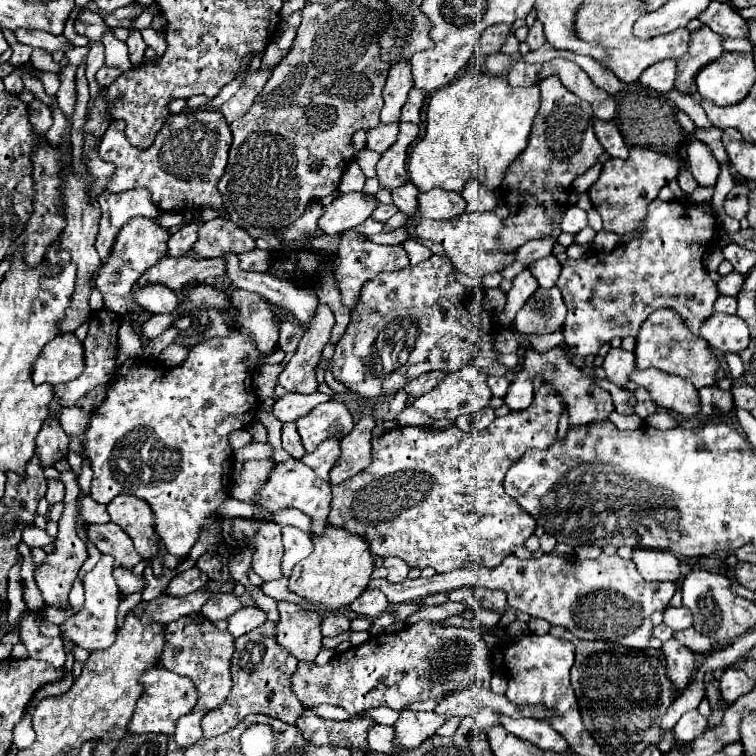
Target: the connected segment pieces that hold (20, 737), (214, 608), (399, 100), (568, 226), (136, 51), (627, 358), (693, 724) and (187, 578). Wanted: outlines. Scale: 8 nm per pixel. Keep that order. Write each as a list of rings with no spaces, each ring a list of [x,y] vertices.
[[[23,715],[23,720],[15,726],[15,740],[13,744],[21,750],[21,748],[29,748],[35,741],[36,735],[32,727],[32,716]]]
[[[223,594],[223,596],[215,596],[215,600],[209,600],[203,608],[201,614],[207,616],[211,622],[217,620],[227,620],[231,614],[235,614],[241,608],[241,602],[237,596],[233,594]]]
[[[399,60],[391,66],[387,84],[383,88],[385,106],[381,110],[381,122],[397,122],[399,110],[407,100],[407,92],[413,88],[413,76],[411,76],[411,64],[405,60]]]
[[[569,206],[569,208],[565,210],[563,222],[561,222],[563,232],[577,234],[577,232],[581,232],[585,226],[587,226],[587,214],[585,214],[585,210],[581,210],[581,208],[577,208],[577,206]]]
[[[129,28],[129,38],[127,38],[127,46],[129,46],[129,58],[133,62],[133,66],[139,66],[143,62],[143,52],[147,48],[147,44],[141,38],[141,32],[137,28]]]
[[[611,348],[605,356],[603,370],[607,374],[607,380],[617,384],[619,388],[625,388],[625,384],[629,382],[629,374],[635,370],[633,352],[627,352],[623,348]]]
[[[691,710],[681,716],[681,720],[675,726],[675,740],[677,744],[683,744],[683,740],[695,740],[705,732],[707,718],[701,716],[697,710]]]
[[[191,568],[191,570],[175,576],[169,582],[167,592],[171,592],[171,596],[187,596],[187,594],[203,588],[203,584],[207,584],[207,582],[209,582],[209,576],[205,572],[201,572],[199,568]]]

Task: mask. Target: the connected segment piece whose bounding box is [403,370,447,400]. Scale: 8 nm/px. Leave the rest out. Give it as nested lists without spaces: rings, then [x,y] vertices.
[[[439,370],[427,372],[427,374],[423,374],[423,376],[415,378],[415,380],[411,380],[409,384],[405,384],[403,390],[409,394],[411,400],[415,400],[415,398],[419,398],[419,396],[431,392],[431,390],[445,378],[445,374],[447,374],[447,372],[439,372]]]

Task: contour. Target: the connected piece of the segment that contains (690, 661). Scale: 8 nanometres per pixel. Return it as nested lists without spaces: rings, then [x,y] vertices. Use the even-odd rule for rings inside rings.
[[[677,638],[663,642],[661,650],[667,660],[667,676],[671,676],[671,682],[675,684],[675,688],[679,688],[679,692],[685,690],[689,684],[691,670],[695,668],[695,654]]]

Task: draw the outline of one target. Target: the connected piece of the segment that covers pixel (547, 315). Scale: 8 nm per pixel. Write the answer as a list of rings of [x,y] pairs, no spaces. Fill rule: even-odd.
[[[537,288],[535,296],[517,312],[513,328],[521,334],[549,334],[557,332],[565,320],[565,304],[559,288]]]

